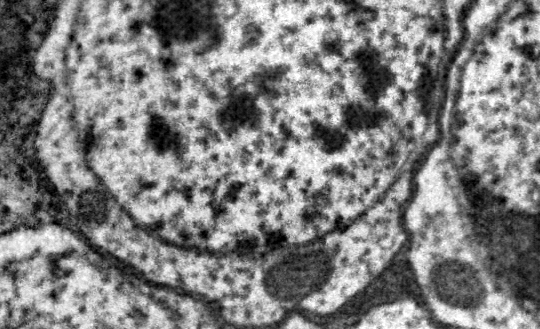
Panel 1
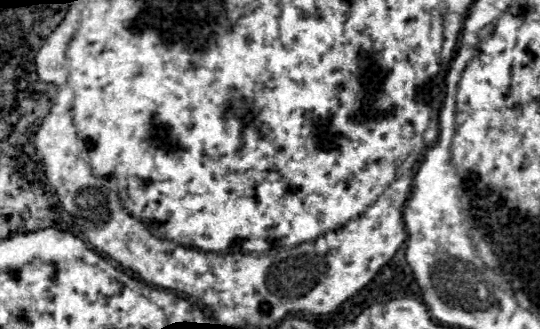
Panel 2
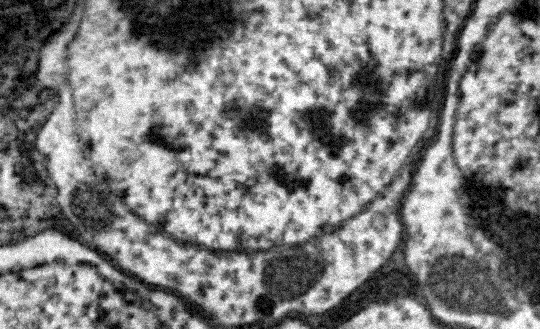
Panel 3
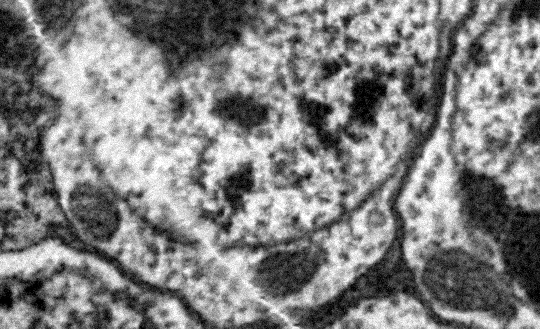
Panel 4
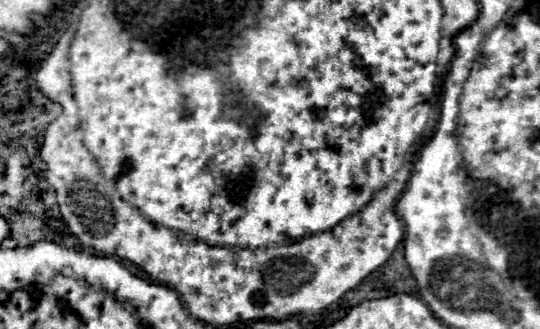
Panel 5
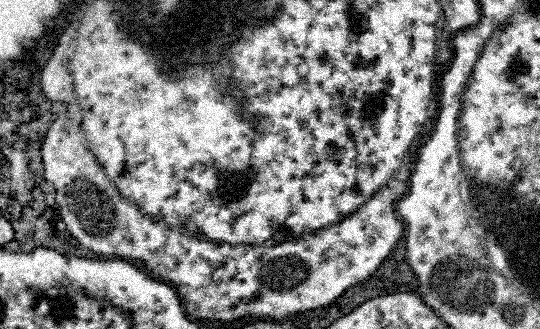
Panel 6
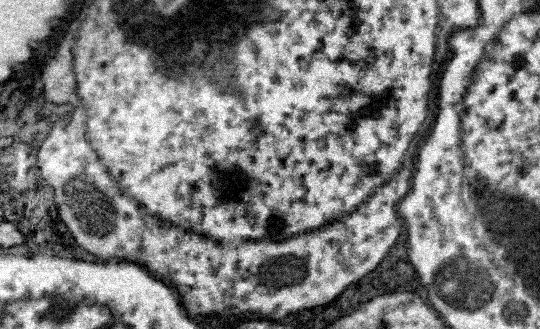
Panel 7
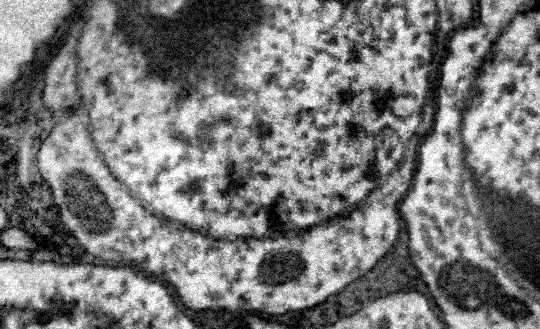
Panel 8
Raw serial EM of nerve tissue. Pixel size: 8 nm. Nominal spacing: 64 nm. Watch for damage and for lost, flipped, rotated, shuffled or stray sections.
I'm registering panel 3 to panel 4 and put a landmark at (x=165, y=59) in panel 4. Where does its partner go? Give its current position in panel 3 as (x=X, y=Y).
(x=168, y=62)

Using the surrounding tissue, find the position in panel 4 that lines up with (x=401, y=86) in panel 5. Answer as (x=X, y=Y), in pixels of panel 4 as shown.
(x=398, y=83)

